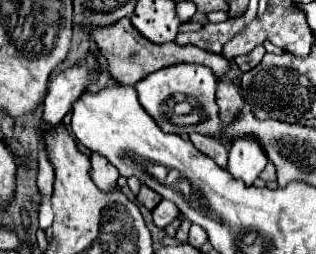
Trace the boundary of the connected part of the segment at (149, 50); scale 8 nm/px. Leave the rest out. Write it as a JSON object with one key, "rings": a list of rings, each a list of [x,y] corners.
{"rings":[[[125,17],[123,21],[117,21],[117,25],[109,25],[105,29],[91,29],[91,37],[99,45],[101,55],[105,57],[105,61],[109,65],[111,77],[121,85],[137,85],[149,73],[155,73],[155,71],[175,65],[175,63],[199,63],[199,65],[209,67],[217,77],[223,75],[229,67],[229,63],[223,55],[203,51],[195,45],[177,45],[175,41],[161,43],[161,45],[149,43],[145,37],[141,37],[141,33],[137,33],[137,29],[133,29],[133,23],[129,21],[129,17]]]}

